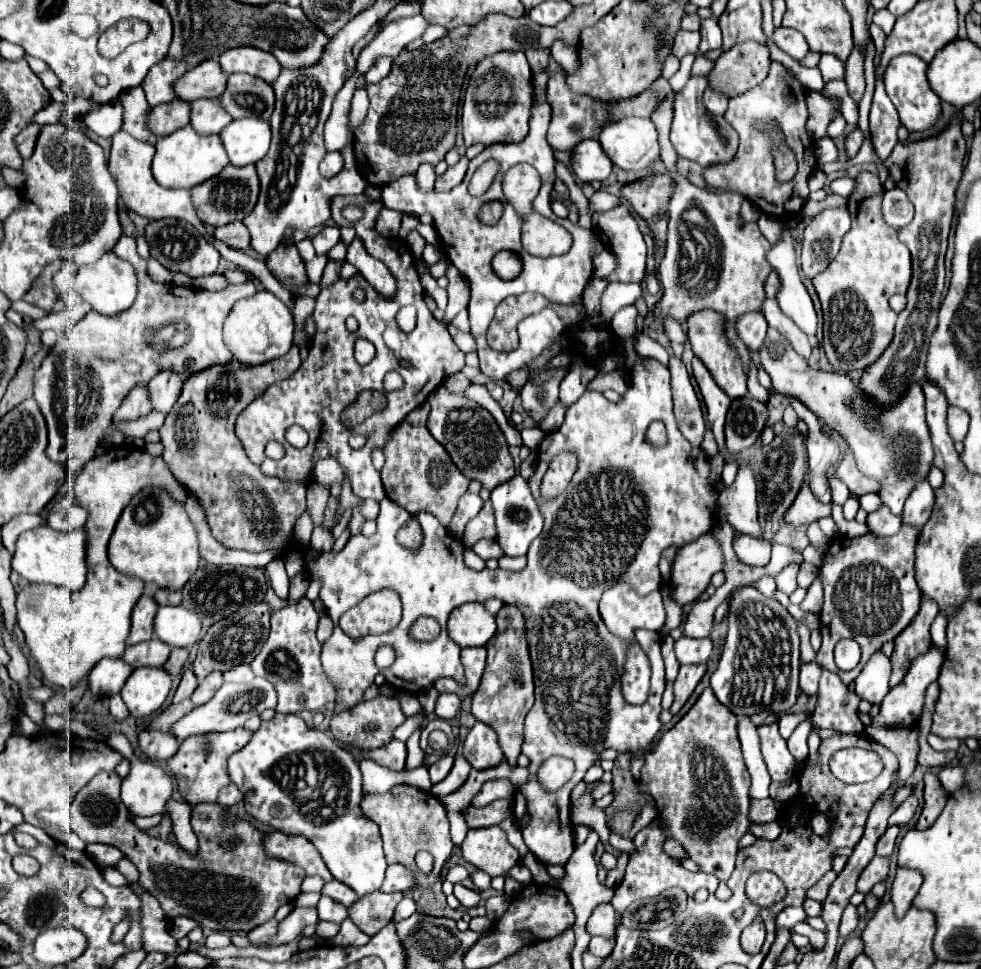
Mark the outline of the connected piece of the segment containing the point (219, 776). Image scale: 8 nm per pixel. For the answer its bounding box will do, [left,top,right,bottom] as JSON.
[168,727,252,803]

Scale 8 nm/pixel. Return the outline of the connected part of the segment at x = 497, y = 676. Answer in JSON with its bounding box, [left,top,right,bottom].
[472,605,534,767]

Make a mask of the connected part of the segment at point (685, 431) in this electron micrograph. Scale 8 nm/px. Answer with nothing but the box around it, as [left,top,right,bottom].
[668,357,706,447]

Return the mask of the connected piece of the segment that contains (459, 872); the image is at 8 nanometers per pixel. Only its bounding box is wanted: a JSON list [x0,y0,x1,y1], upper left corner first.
[446,865,468,883]

